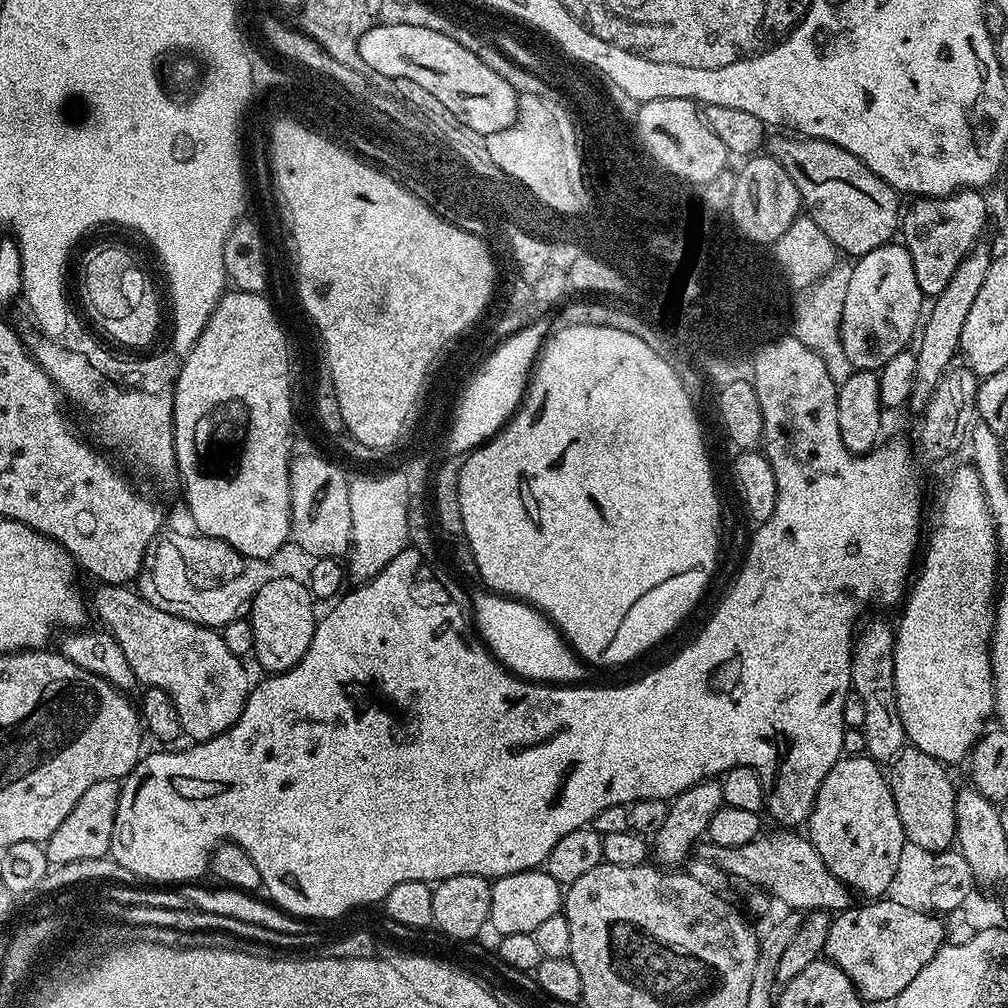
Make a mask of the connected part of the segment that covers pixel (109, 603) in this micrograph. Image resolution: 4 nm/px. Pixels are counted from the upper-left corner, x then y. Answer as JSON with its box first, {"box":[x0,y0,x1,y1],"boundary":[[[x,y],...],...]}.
{"box":[90,582,252,743],"boundary":[[[102,582],[96,587],[90,596],[95,617],[97,614],[103,622],[101,625],[119,642],[137,683],[164,690],[174,698],[182,734],[193,743],[204,743],[228,732],[245,708],[252,681],[241,657],[227,649],[223,635],[215,629],[150,606],[127,585]]]}

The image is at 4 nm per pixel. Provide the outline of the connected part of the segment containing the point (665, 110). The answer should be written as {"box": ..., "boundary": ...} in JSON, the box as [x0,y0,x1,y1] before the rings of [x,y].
{"box":[634,98,730,186],"boundary":[[[682,98],[645,100],[637,108],[640,109],[636,112],[634,127],[638,138],[644,139],[656,159],[671,169],[677,181],[703,186],[729,167],[730,154],[726,146],[722,146],[718,134],[708,129],[701,109],[693,101]]]}

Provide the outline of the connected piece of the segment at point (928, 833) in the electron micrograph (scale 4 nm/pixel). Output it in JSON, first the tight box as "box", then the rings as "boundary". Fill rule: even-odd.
{"box":[888,746,958,853],"boundary":[[[905,746],[891,761],[890,767],[892,767],[892,772],[890,768],[888,785],[892,787],[892,797],[898,806],[898,818],[902,822],[906,840],[932,853],[951,849],[956,842],[956,794],[958,788],[957,785],[952,785],[952,780],[948,777],[949,769],[944,761],[917,748]]]}

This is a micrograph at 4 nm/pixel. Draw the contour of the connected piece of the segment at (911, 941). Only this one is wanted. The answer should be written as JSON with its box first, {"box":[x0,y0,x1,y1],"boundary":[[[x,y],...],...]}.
{"box":[826,898,946,1002],"boundary":[[[876,898],[864,903],[868,904],[862,905],[861,908],[848,908],[833,919],[828,931],[826,956],[851,978],[856,989],[860,991],[861,1001],[892,1002],[898,994],[902,994],[902,990],[906,990],[906,986],[910,986],[913,978],[922,971],[922,966],[926,966],[926,962],[930,962],[930,958],[934,958],[934,954],[938,954],[938,950],[946,943],[944,924],[940,921],[943,919],[927,911],[910,910],[909,907],[901,906],[889,898]]]}

